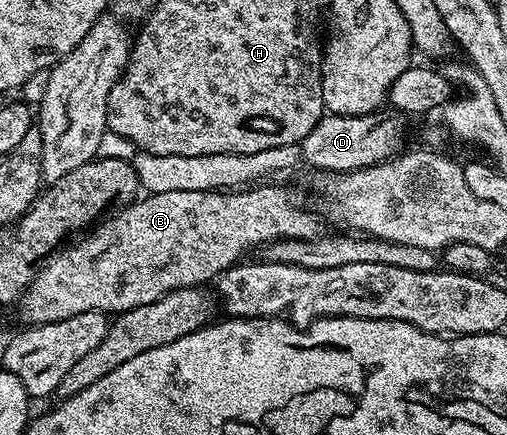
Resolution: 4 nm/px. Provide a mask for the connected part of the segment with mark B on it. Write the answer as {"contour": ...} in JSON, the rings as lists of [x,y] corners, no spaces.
{"contour":[[[267,183],[236,188],[234,191],[165,191],[132,200],[120,213],[112,212],[90,232],[80,236],[76,245],[68,244],[60,248],[36,272],[35,278],[17,302],[22,324],[30,327],[61,323],[61,319],[73,319],[73,315],[85,315],[85,311],[118,315],[133,307],[153,303],[169,291],[194,285],[206,286],[247,255],[242,253],[247,253],[250,249],[258,250],[271,241],[310,241],[312,237],[320,236],[320,218],[314,212],[311,214],[309,210],[302,209],[291,198],[289,190],[282,189],[279,185],[265,184]]]}

